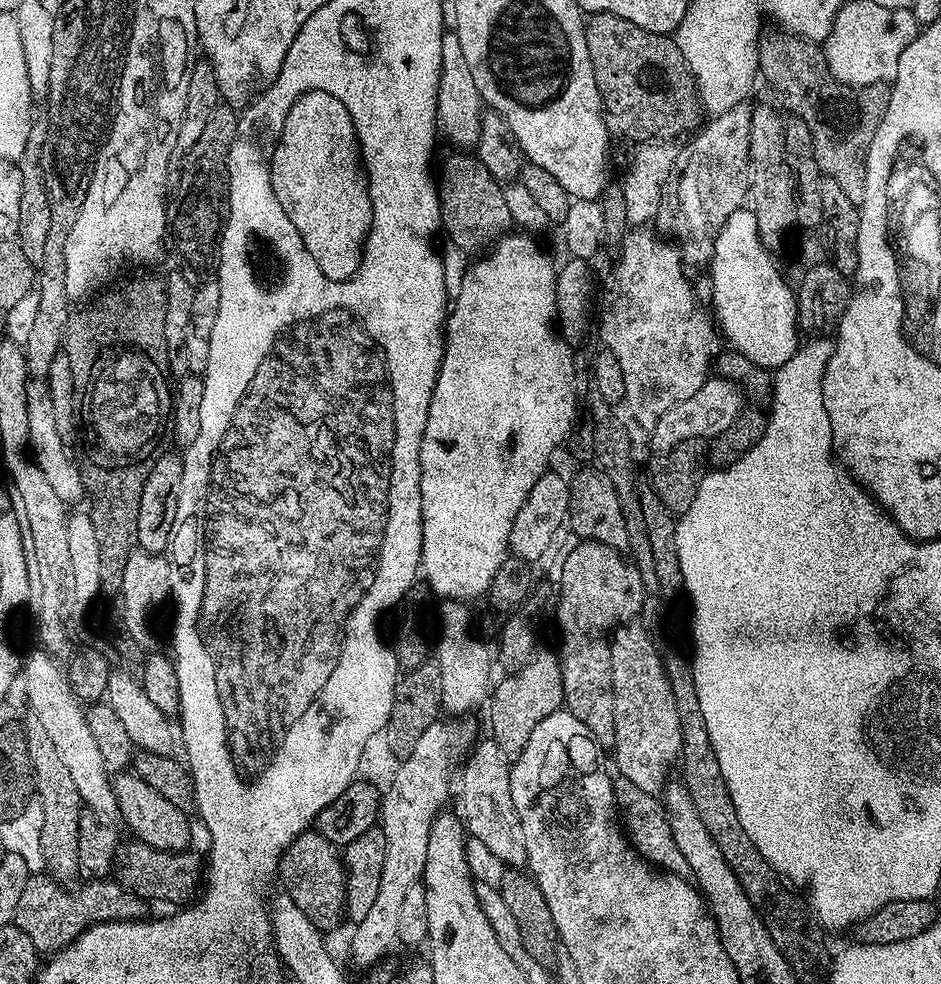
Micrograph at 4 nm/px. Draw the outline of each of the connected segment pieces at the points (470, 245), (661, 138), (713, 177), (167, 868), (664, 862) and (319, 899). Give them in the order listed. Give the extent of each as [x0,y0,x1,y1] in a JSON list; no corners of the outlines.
[[438,150,514,254],[584,12,701,142],[656,101,753,267],[114,842,202,905],[612,775,691,878],[278,830,346,933]]

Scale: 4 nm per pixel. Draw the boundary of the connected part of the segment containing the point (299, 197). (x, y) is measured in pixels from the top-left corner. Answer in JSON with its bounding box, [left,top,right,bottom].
[270,90,372,281]

